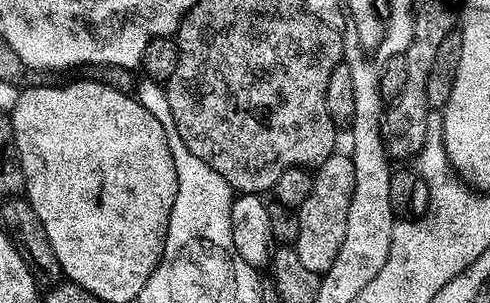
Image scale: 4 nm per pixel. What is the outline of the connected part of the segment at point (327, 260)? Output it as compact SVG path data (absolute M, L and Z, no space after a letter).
M334 153L314 171L314 189L307 201L300 206L298 214L298 237L295 249L298 261L315 275L322 276L334 264L334 257L342 244L346 232L346 209L350 206L350 197L354 193L354 165L351 154Z

